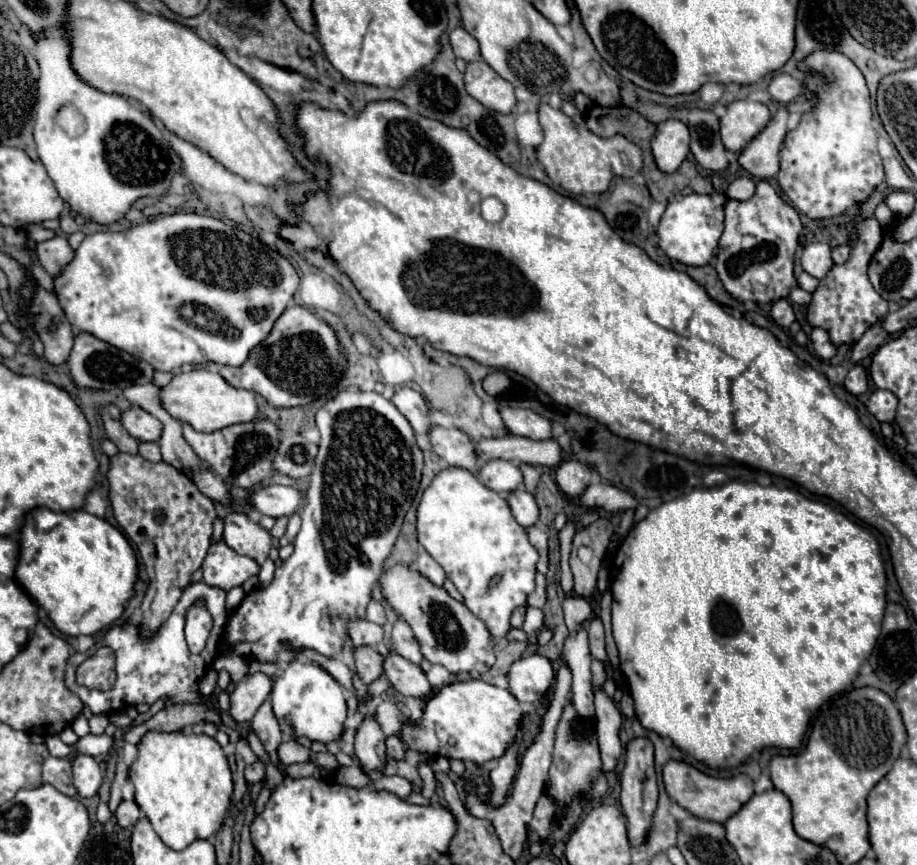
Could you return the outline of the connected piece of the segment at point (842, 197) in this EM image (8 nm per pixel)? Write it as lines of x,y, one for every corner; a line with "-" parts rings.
817,50
799,64
799,70
805,74
807,88
819,96
819,104
787,134
777,182
801,214
813,220
837,218
865,202
885,178
871,124
869,88
861,70
841,52

